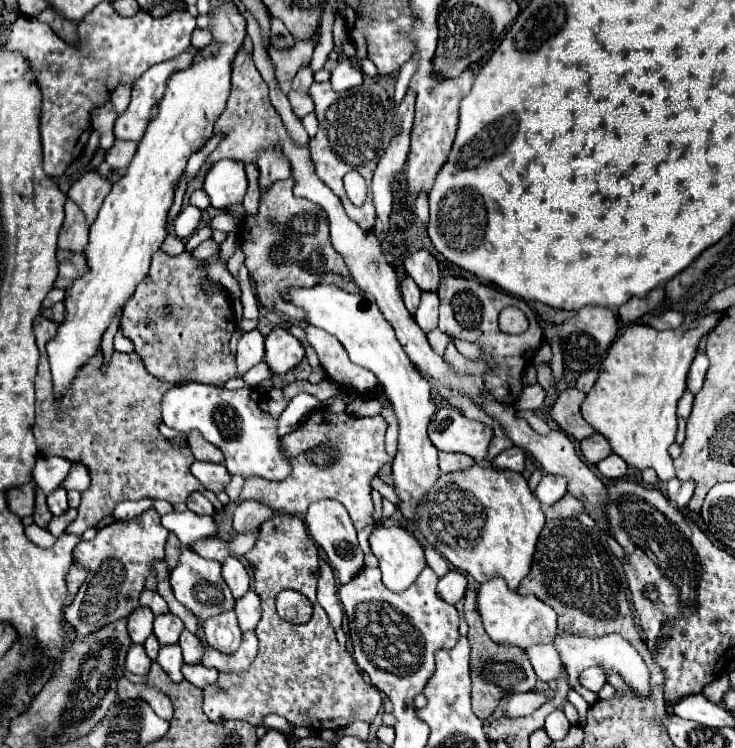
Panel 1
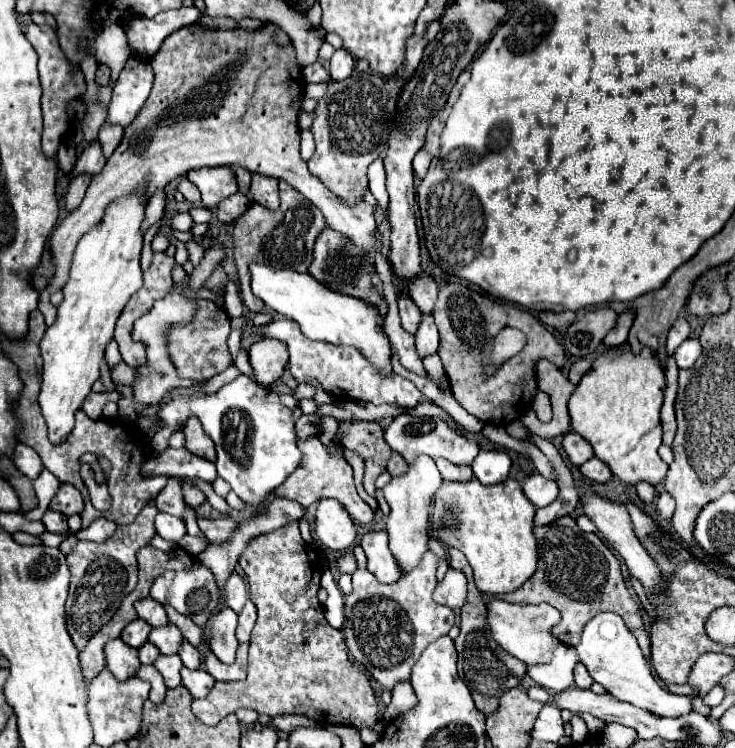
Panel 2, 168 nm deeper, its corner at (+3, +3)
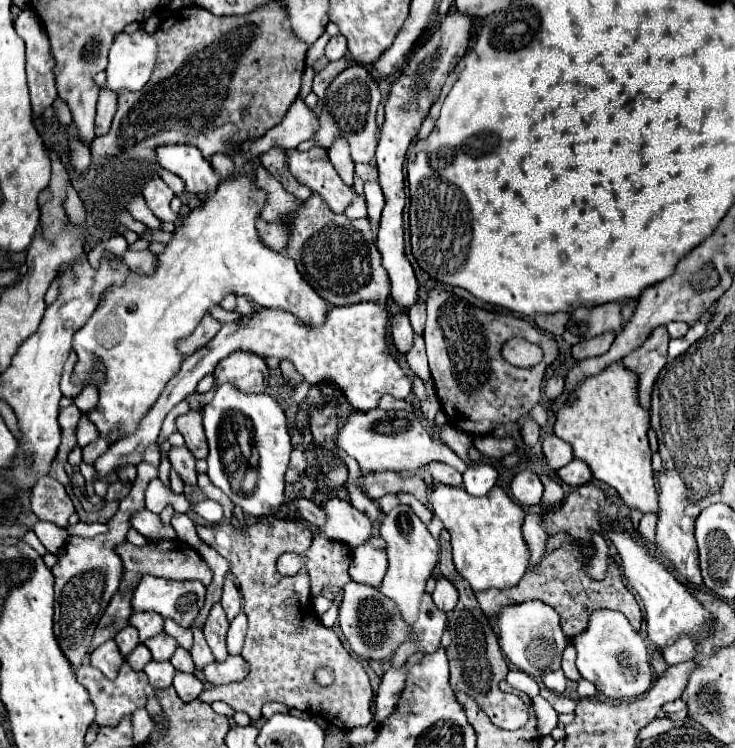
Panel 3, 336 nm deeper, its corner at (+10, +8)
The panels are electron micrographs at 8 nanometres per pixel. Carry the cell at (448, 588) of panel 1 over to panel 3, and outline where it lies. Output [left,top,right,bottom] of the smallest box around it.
[432,577,458,613]

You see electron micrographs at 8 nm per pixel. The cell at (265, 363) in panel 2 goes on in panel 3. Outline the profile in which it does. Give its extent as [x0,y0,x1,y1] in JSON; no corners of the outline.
[214,353,268,393]

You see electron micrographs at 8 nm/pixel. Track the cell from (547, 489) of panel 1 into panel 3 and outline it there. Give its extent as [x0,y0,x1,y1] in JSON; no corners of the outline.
[510,469,544,507]

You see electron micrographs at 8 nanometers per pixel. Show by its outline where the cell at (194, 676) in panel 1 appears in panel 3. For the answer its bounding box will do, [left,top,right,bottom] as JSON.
[174,673,204,703]

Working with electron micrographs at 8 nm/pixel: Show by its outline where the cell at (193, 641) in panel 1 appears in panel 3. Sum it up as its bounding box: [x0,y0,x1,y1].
[170,647,194,673]

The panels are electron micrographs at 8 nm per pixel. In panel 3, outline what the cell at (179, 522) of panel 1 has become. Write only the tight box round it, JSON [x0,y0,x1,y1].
[130,509,176,541]

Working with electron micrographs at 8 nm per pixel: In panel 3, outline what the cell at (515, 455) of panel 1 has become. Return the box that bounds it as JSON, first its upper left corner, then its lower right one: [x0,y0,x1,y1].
[464,461,496,497]

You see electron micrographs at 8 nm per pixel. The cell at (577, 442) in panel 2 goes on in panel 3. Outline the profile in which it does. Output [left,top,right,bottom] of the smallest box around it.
[542,435,574,469]

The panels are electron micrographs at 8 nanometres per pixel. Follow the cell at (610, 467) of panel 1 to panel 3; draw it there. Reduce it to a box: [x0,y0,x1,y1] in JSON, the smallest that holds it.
[556,459,592,487]

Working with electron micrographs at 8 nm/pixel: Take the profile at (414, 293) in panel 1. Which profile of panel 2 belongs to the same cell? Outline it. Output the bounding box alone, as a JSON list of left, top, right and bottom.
[399,296,421,334]

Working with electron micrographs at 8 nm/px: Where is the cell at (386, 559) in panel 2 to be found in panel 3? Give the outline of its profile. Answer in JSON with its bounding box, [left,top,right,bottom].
[350,537,388,587]

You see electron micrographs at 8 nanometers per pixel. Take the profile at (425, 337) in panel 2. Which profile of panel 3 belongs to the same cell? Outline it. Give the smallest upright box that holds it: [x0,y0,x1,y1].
[406,335,430,383]

